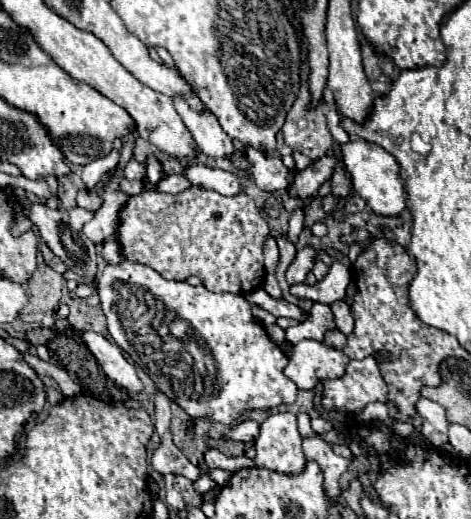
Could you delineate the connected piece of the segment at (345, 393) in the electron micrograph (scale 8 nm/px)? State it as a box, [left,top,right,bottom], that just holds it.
[323,357,387,413]

